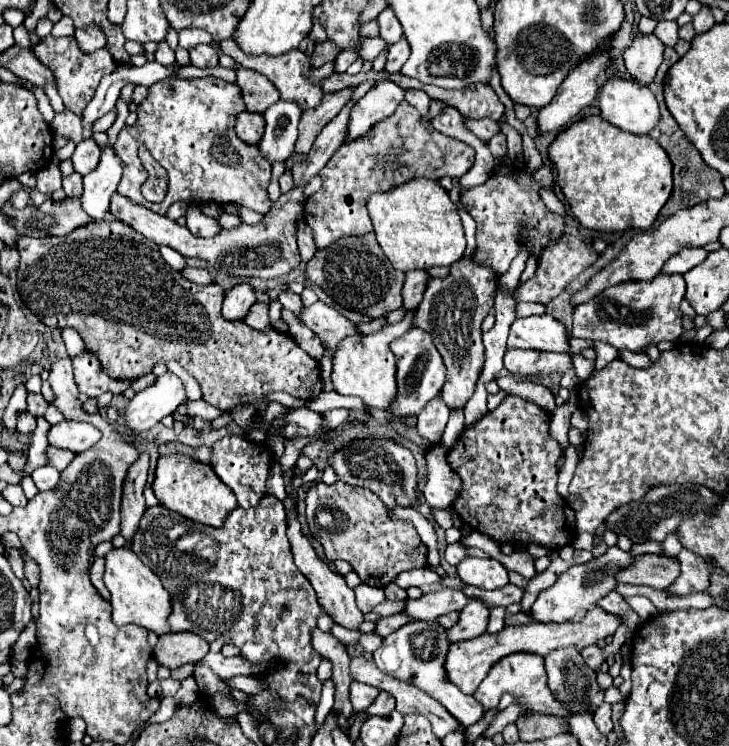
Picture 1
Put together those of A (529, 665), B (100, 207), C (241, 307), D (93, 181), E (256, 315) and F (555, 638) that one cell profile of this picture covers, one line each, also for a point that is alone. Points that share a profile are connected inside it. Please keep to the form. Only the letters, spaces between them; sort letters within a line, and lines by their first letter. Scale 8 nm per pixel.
A
B D
C
E
F

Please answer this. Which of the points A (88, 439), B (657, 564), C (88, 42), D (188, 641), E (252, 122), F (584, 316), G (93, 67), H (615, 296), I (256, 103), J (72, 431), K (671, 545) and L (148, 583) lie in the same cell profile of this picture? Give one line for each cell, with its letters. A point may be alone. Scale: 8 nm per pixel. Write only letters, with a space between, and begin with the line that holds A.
A J
B
C
D
E
F H
G
I
K
L

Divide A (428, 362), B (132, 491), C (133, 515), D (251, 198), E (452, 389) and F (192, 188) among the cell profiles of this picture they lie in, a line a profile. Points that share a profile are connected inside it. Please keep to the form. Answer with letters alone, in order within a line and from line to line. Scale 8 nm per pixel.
A
B C
D F
E

